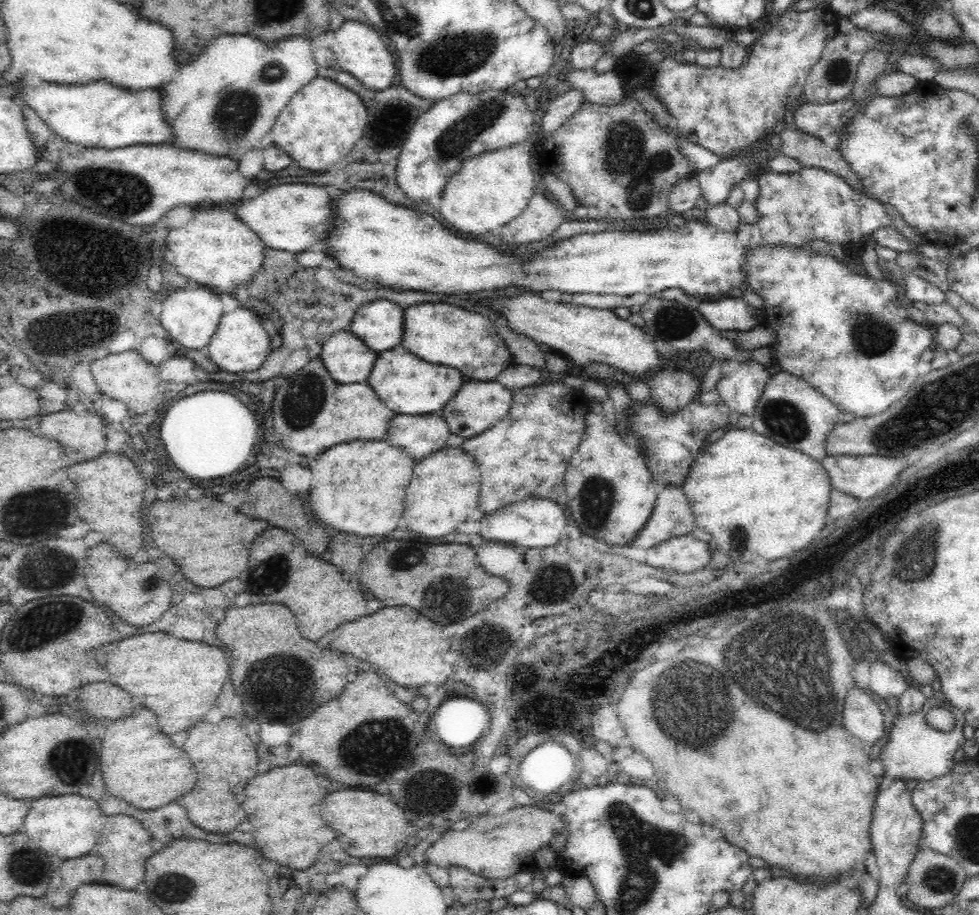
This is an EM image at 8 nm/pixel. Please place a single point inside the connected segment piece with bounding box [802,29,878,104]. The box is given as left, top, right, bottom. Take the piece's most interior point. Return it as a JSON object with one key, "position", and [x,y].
{"position":[831,79]}

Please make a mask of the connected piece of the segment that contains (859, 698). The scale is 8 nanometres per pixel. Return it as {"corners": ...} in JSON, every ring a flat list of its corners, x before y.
{"corners":[[857,685,848,689,844,702,844,728,866,746,884,738,882,713,877,704]]}

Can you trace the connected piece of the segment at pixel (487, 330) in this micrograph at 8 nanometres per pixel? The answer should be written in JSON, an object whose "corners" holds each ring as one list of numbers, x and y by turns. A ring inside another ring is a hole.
{"corners":[[450,302,410,306,404,312,401,344,426,362,458,368,467,380,494,381,502,370,516,363,505,340,498,334,497,324,487,316]]}

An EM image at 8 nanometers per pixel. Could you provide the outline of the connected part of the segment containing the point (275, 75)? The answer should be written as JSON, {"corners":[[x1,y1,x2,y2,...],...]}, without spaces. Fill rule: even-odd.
{"corners":[[244,34,218,36,192,64,180,66,170,84,160,90,163,96,162,113,170,127,174,128,175,146,228,156,239,161,248,150,260,148,262,138,272,132,278,115,281,115,290,99,312,78,316,78,316,64,311,42,307,37,294,36,278,44,264,44]]}

